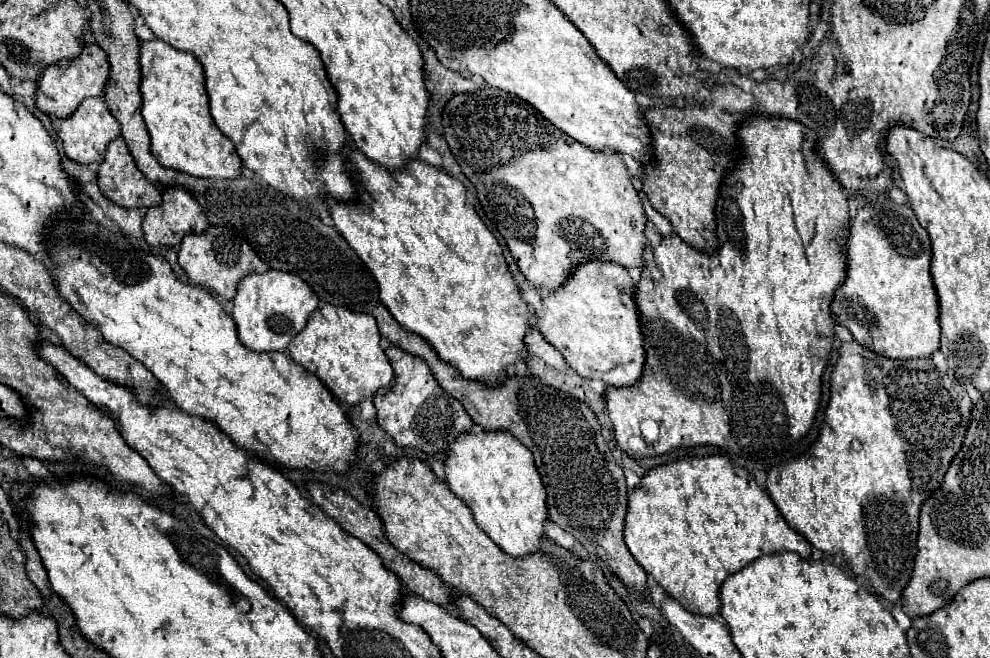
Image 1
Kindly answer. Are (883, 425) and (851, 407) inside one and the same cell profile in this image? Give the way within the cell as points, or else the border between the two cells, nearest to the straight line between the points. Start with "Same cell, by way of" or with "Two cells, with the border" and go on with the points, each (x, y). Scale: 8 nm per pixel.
Same cell, by way of (853, 409)

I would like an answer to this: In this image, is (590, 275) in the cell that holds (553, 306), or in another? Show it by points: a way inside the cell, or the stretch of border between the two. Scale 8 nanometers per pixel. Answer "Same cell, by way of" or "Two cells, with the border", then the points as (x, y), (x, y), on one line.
Same cell, by way of (577, 298)

